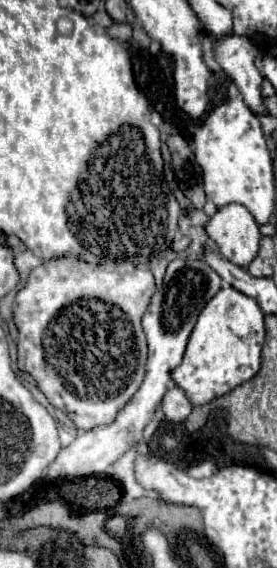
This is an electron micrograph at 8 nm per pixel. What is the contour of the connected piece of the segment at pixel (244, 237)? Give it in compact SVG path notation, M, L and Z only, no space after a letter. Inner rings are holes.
M240 203L218 207L206 223L206 235L218 245L220 253L234 265L246 267L258 253L258 223Z

